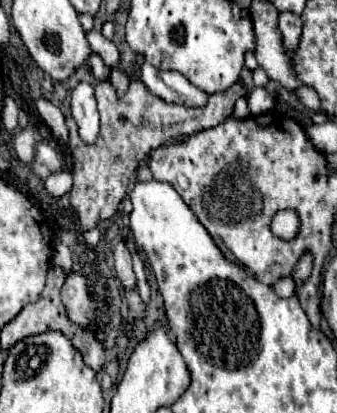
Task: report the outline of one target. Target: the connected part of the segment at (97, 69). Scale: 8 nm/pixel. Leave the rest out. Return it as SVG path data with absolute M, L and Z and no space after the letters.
M92 54L92 64L88 64L88 70L92 70L92 74L96 78L100 78L100 80L104 80L108 76L108 72L110 72L110 68L96 54Z

